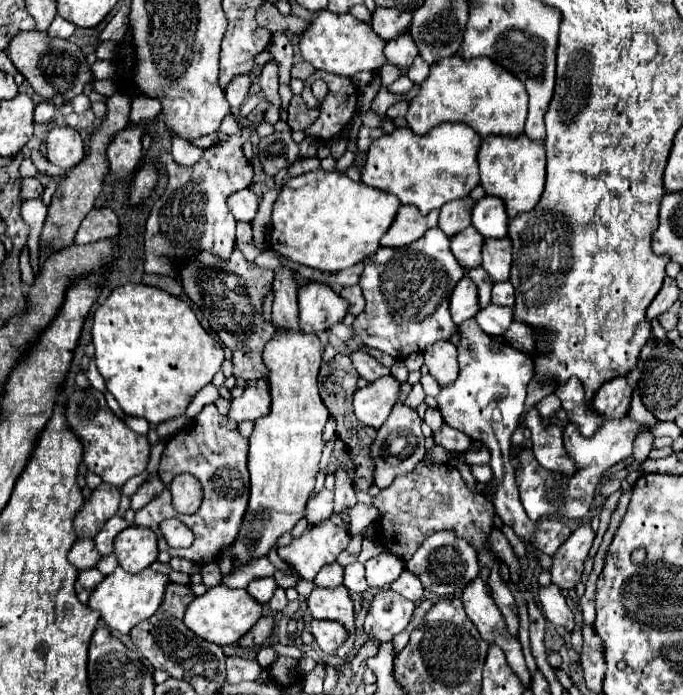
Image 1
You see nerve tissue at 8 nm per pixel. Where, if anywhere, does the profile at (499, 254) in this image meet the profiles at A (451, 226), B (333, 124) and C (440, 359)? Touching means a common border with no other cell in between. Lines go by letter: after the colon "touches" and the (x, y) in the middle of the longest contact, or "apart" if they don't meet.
A: apart
B: apart
C: apart

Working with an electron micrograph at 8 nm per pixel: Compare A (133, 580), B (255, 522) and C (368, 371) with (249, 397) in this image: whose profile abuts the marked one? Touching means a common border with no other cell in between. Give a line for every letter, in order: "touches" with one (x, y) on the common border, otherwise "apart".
A: apart
B: touches (271, 400)
C: apart

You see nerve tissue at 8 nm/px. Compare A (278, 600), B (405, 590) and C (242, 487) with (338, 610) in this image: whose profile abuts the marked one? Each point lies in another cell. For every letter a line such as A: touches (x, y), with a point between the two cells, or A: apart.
A: apart
B: apart
C: apart

